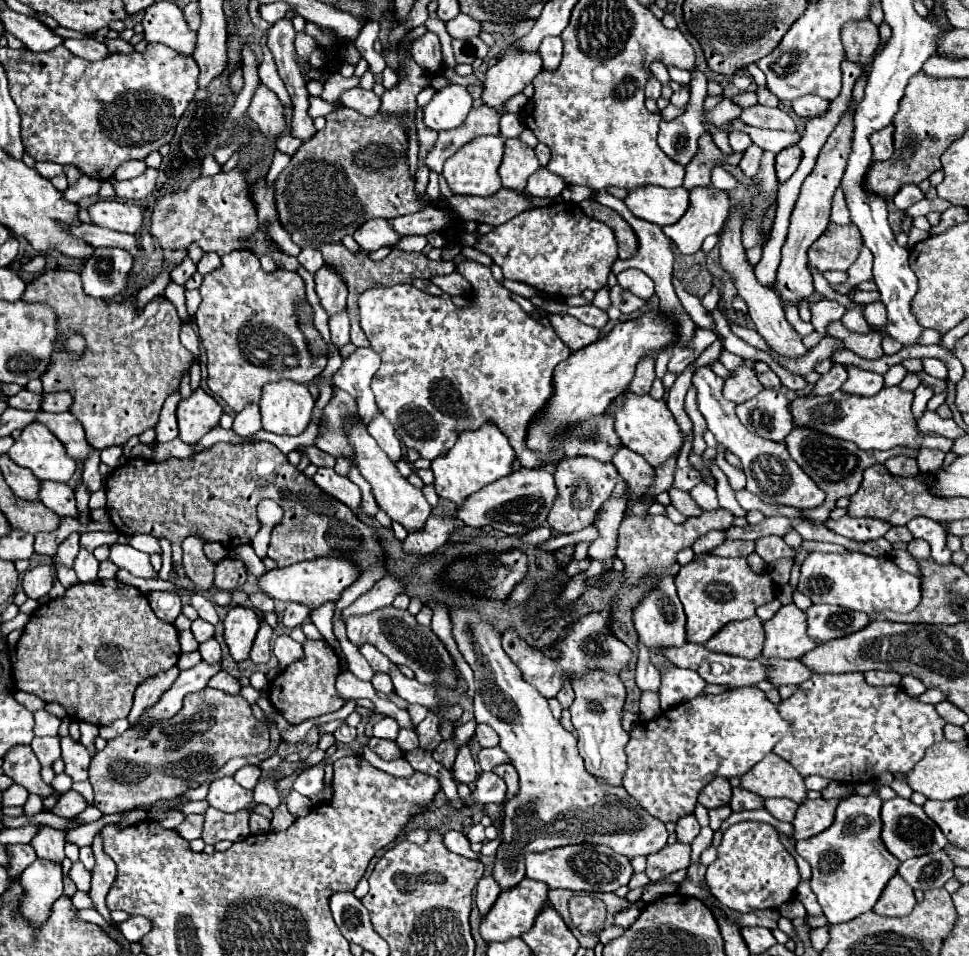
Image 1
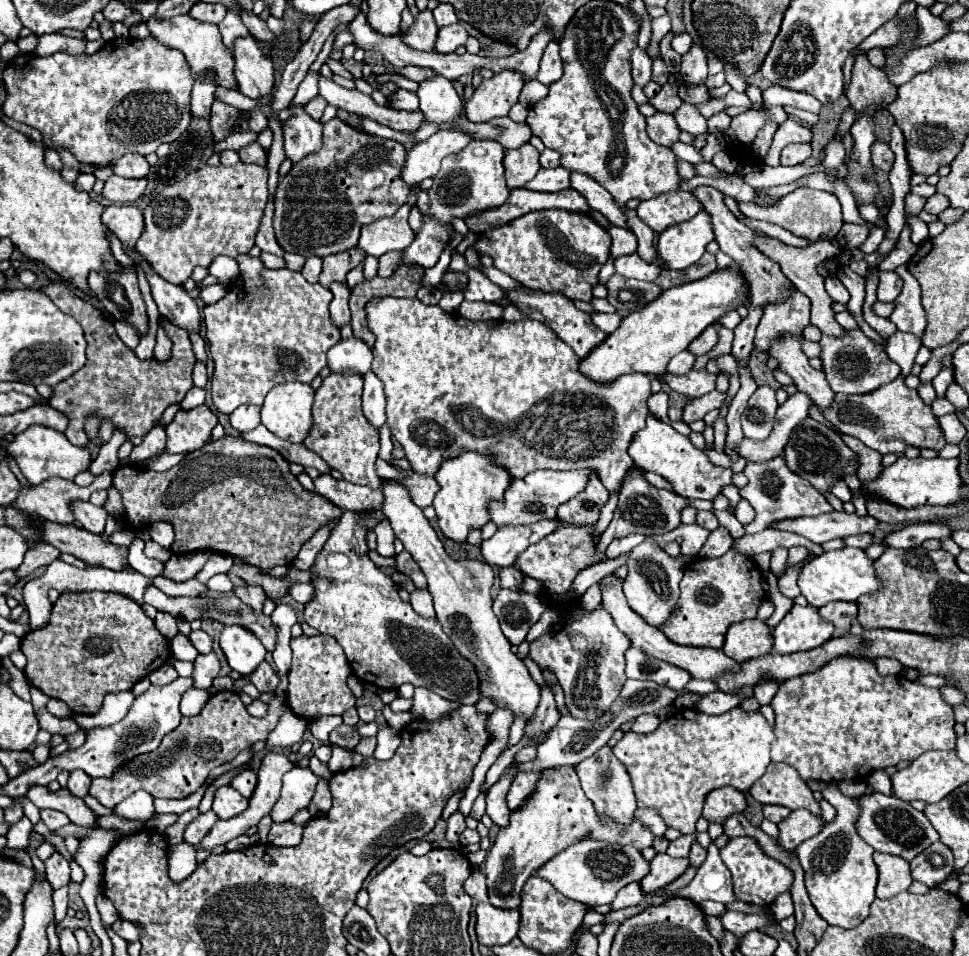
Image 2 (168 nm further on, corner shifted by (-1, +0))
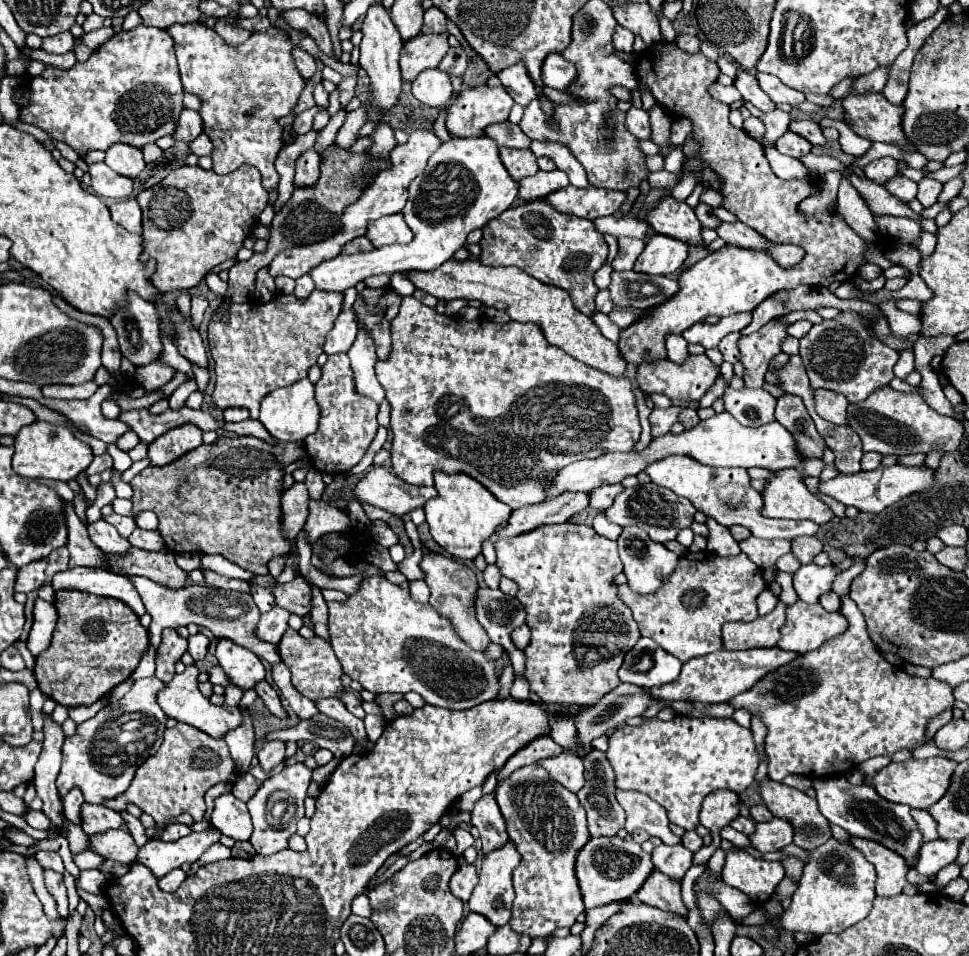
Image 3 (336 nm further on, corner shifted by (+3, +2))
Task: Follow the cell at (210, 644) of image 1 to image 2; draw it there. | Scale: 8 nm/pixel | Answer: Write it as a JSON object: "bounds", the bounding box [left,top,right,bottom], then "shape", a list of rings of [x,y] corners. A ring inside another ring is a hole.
{"bounds":[192,654,220,688],"shape":[[[206,654],[206,656],[198,656],[194,660],[194,672],[192,672],[192,680],[194,680],[194,688],[208,688],[212,686],[212,680],[218,676],[220,672],[220,664],[216,654]]]}

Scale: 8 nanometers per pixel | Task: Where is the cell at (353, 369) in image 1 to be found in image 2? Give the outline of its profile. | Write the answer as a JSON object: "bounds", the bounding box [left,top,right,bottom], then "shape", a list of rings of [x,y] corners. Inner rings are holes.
{"bounds":[328,338,372,374],"shape":[[[344,338],[332,350],[328,350],[328,366],[332,372],[344,372],[344,368],[352,368],[360,374],[370,370],[372,364],[372,350],[360,342],[360,338]]]}

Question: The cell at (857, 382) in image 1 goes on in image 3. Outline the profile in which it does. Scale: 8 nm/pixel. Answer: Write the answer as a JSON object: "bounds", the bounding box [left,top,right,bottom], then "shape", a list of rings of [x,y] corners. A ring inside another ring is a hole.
{"bounds":[800,312,900,402],"shape":[[[842,312],[832,320],[824,320],[822,324],[812,326],[812,330],[800,340],[800,356],[804,360],[810,386],[840,392],[850,402],[862,402],[876,388],[890,384],[894,378],[892,368],[896,366],[900,354],[884,346],[874,336],[864,316]]]}

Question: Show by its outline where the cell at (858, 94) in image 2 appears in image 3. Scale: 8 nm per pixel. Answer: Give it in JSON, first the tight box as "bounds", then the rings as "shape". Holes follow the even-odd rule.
{"bounds":[842,94,910,146],"shape":[[[848,94],[842,100],[844,122],[862,138],[870,142],[910,146],[902,128],[902,106],[890,104],[884,94]]]}

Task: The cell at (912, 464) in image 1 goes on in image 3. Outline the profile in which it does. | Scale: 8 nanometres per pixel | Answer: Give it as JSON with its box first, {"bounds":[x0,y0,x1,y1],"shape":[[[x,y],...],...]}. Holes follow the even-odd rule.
{"bounds":[862,452,882,470],"shape":[[[870,452],[870,454],[864,454],[862,456],[862,470],[874,470],[882,464],[882,454],[876,454],[876,452]]]}

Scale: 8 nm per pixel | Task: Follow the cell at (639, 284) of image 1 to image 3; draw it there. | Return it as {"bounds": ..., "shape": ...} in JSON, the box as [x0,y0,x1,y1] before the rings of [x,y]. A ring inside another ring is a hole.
{"bounds":[612,238,644,270],"shape":[[[622,238],[618,240],[618,256],[612,262],[614,270],[632,270],[634,262],[644,250],[644,240],[634,240],[634,238]]]}

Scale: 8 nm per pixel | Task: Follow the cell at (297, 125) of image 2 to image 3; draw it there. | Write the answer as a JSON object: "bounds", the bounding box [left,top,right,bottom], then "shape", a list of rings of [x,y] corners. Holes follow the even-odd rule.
{"bounds":[294,148,320,186],"shape":[[[308,148],[302,152],[294,164],[294,184],[296,186],[308,186],[314,184],[316,176],[320,174],[320,154],[314,148]]]}

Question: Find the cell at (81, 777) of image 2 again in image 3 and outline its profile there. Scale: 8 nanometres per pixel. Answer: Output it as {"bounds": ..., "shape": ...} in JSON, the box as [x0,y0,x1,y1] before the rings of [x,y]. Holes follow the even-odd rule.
{"bounds":[62,788,84,824],"shape":[[[72,788],[64,798],[62,798],[62,804],[64,804],[64,814],[70,822],[74,824],[80,824],[80,806],[84,802],[84,794],[80,788]]]}

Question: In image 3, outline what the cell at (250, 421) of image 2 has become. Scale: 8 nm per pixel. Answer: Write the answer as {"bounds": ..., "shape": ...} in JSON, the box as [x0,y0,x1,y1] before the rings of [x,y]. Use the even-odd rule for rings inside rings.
{"bounds":[224,408,250,422],"shape":[[[226,408],[226,410],[224,410],[224,420],[226,420],[226,422],[242,422],[242,420],[246,420],[248,416],[250,416],[250,412],[244,410],[244,408]]]}

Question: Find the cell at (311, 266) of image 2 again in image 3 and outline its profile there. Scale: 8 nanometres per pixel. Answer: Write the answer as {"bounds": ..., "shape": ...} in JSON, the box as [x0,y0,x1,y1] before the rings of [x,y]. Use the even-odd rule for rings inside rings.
{"bounds":[294,274,314,298],"shape":[[[304,274],[304,276],[300,276],[300,278],[296,280],[296,290],[294,290],[294,294],[296,294],[298,298],[310,296],[312,290],[314,290],[314,282],[312,282],[312,278],[310,278],[308,274]]]}

